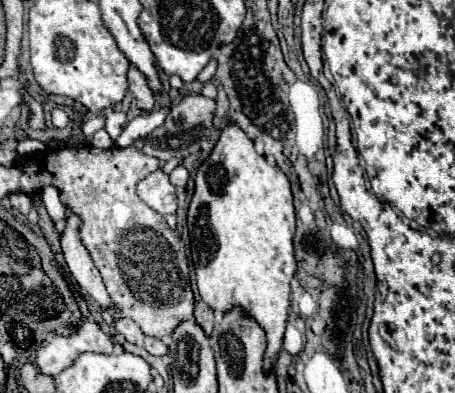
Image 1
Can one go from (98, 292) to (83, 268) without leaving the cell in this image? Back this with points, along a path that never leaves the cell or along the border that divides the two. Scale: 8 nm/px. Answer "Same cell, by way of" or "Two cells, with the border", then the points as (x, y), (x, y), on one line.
Same cell, by way of (86, 281)

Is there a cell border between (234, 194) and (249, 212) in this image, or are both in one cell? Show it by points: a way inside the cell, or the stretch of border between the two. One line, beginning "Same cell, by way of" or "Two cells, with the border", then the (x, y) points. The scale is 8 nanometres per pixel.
Same cell, by way of (245, 202)

